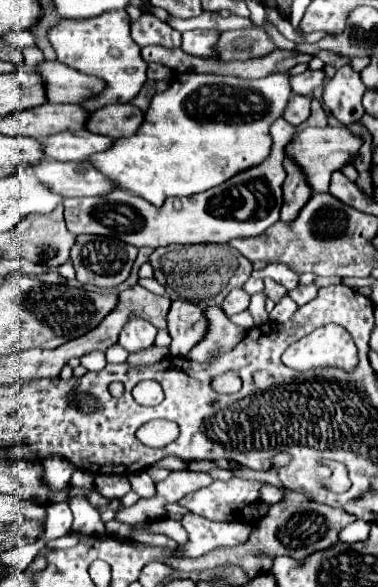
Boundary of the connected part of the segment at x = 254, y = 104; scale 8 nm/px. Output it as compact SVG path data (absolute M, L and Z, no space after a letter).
M183 73L167 91L153 97L141 131L133 137L115 141L109 153L97 153L89 163L101 169L117 187L133 191L149 203L161 207L167 197L195 195L205 189L213 189L225 183L229 177L261 165L271 153L269 127L279 119L291 97L291 85L287 73L269 73L263 79L243 79L217 73Z

